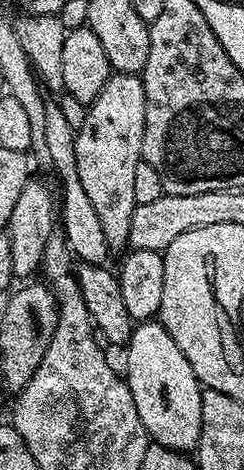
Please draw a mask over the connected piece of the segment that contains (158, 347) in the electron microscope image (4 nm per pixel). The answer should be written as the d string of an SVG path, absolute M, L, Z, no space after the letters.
M147 320L131 329L130 340L125 343L124 350L124 377L132 392L132 400L136 400L136 412L140 412L140 420L147 434L159 446L183 452L197 451L204 387L196 372L192 372L192 364L188 364L184 352L180 352L176 340L172 340L161 321Z

